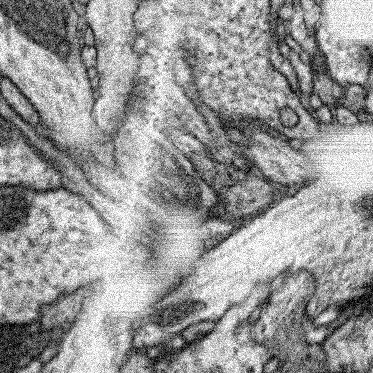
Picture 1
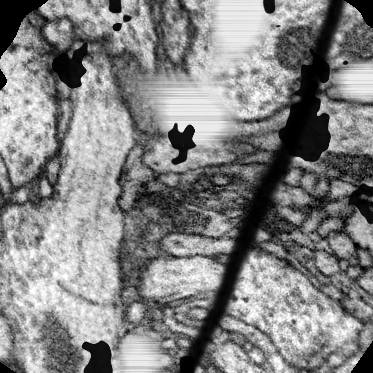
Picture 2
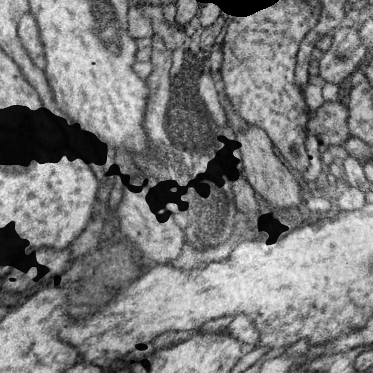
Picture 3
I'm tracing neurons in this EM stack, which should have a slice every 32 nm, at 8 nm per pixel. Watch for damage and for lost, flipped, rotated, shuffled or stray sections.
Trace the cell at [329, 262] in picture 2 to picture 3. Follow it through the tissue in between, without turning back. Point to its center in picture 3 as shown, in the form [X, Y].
[209, 13]

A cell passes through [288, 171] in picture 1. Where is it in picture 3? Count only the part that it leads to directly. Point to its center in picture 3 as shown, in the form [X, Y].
[267, 172]

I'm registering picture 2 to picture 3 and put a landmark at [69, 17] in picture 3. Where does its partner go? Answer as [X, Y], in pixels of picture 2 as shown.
[368, 135]

